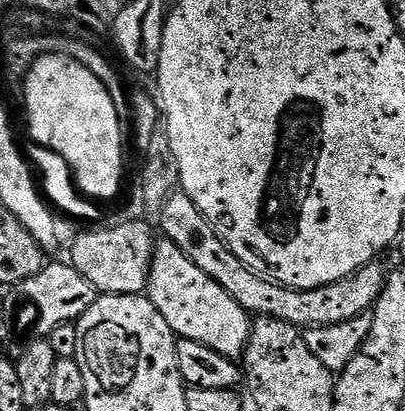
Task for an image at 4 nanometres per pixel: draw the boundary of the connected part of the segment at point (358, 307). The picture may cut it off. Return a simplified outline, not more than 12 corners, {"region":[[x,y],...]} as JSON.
{"region":[[184,191],[159,210],[164,240],[250,315],[298,327],[370,312],[387,269],[289,289],[229,250]]}

